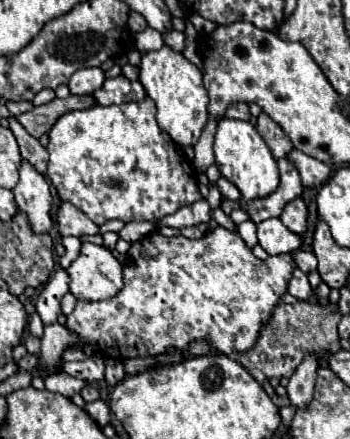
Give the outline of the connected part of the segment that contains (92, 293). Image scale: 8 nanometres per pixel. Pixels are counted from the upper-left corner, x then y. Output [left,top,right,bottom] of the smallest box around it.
[69,243,123,301]

